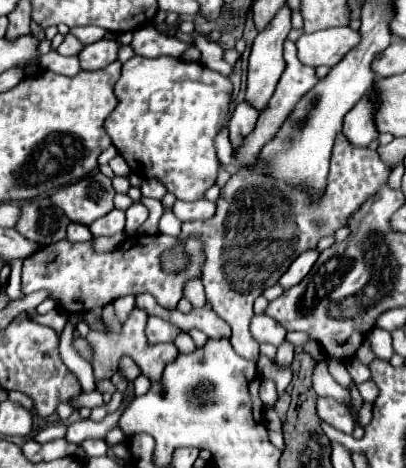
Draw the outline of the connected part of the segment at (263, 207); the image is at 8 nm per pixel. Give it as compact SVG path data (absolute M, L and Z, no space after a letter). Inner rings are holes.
M289 39L285 41L283 59L285 71L275 87L273 97L261 111L255 129L243 137L237 149L233 149L233 163L239 167L239 173L231 175L231 179L221 189L221 195L215 203L215 215L205 221L185 221L181 229L181 235L199 233L207 243L207 267L203 267L201 277L205 297L213 311L231 325L233 335L230 342L233 349L253 363L259 361L259 345L249 333L253 301L263 293L265 287L275 285L301 253L315 249L321 237L335 235L339 227L345 227L347 219L367 199L379 193L381 185L385 185L390 175L389 168L381 161L377 151L371 151L369 147L353 147L347 137L343 137L343 133L335 137L327 187L317 203L311 203L307 189L285 185L283 181L277 181L263 171L257 173L257 161L263 145L277 135L299 99L309 89L313 89L315 83L319 83L315 69L297 61L295 43ZM317 221L321 223L319 227Z

